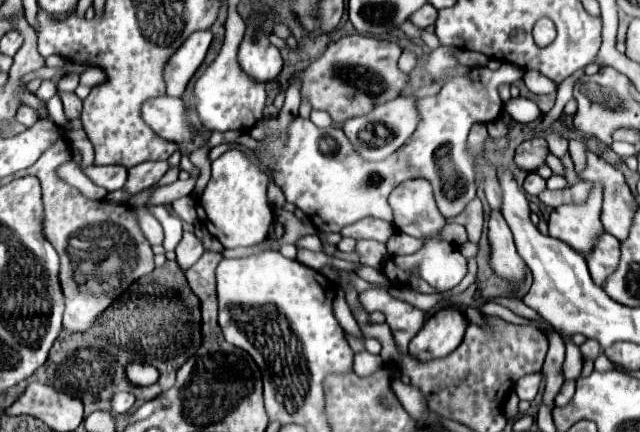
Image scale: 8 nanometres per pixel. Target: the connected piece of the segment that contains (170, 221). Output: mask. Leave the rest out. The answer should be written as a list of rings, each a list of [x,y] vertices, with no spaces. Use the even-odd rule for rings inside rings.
[[[164,205],[154,207],[152,215],[164,227],[164,249],[166,249],[166,253],[172,253],[176,249],[176,245],[180,243],[180,239],[182,239],[182,221],[180,221],[180,217],[170,213],[170,209],[164,207]]]

